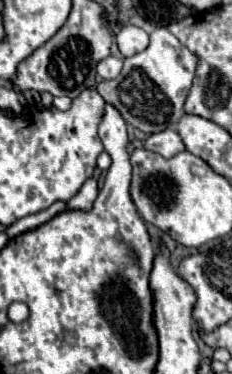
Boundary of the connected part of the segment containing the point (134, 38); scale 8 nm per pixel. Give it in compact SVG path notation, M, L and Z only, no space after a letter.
M131 24L123 26L123 30L117 34L115 40L117 40L117 46L119 46L119 50L121 50L121 54L125 58L129 58L129 56L145 50L147 44L149 44L147 32L141 30L141 28L137 28L137 26L131 26Z

